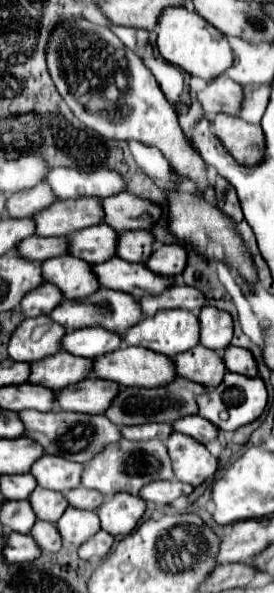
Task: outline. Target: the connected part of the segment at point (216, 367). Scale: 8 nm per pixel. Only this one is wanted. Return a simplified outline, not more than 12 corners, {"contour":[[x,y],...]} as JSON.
{"contour":[[204,345],[176,355],[180,377],[206,387],[228,371]]}

